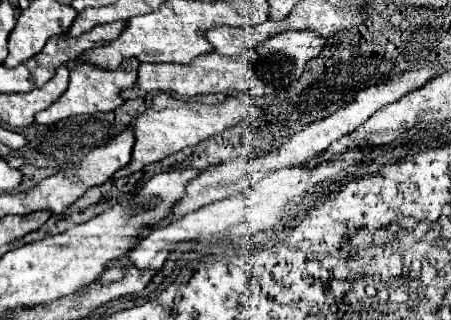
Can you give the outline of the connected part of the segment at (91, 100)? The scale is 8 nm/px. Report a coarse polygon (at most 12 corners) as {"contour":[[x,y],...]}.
{"contour":[[136,58],[118,70],[76,66],[68,90],[34,116],[54,124],[110,112],[136,84]]}

